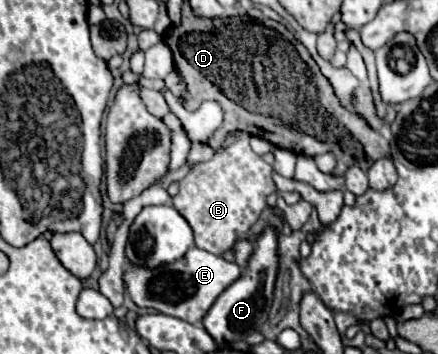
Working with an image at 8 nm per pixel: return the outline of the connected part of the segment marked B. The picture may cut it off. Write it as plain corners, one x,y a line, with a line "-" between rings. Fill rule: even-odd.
241,133
241,137
235,143
231,143
229,147
225,147
223,151
217,151
209,161
191,167
187,177
183,177
179,181
179,193
177,193
177,197
173,197
173,205
191,225
191,229
195,233
195,245
199,249
205,249
205,251
215,253
215,255
223,255
227,249
231,249
231,245
241,235
245,235
249,231
249,227
257,221
259,213
265,209
267,197
277,191
275,183
271,179
271,171
273,171
271,165
267,165
251,149
249,135
245,135
245,133

